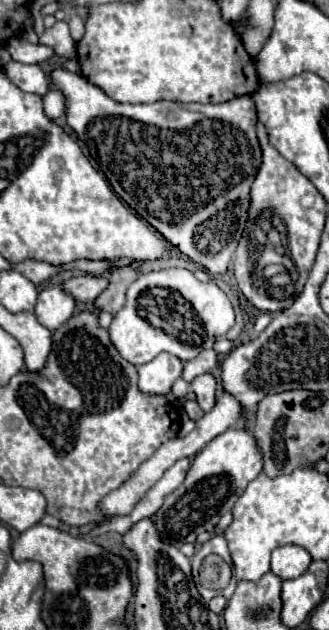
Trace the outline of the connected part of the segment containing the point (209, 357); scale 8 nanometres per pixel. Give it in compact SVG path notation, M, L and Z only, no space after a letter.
M214 348L202 350L196 358L188 360L188 362L184 364L182 378L184 378L186 382L192 382L192 378L196 378L196 376L200 376L200 374L204 374L204 372L210 372L216 364L218 364L218 354L216 354L216 350L214 350Z

